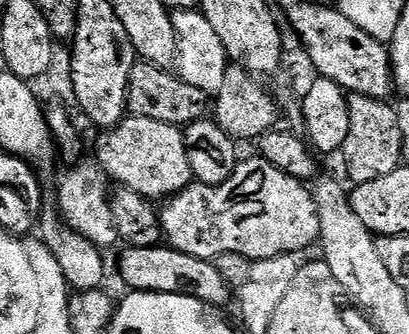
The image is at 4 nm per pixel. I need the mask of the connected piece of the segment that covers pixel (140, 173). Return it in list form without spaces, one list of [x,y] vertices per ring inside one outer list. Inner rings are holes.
[[[132,115],[121,119],[117,127],[105,130],[96,147],[96,159],[100,167],[115,182],[122,187],[128,187],[134,193],[138,193],[149,201],[167,201],[179,191],[185,191],[194,182],[194,176],[190,169],[190,157],[186,153],[183,130],[174,125],[166,125],[166,121],[150,121],[150,117],[138,117]]]

